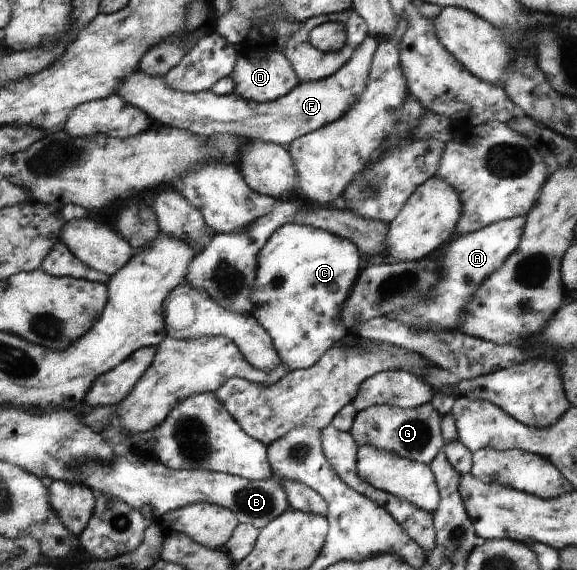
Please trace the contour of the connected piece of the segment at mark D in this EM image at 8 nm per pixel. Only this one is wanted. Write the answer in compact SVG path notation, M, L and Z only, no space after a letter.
M267 48L262 51L251 51L251 53L246 49L240 52L231 79L234 83L233 94L245 98L245 101L261 103L277 101L280 97L287 96L301 82L288 58L281 52L277 53Z

